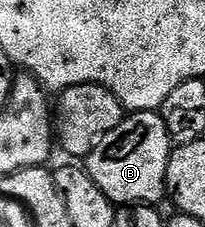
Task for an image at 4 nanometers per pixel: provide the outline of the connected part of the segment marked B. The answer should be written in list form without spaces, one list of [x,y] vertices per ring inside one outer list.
[[[135,111],[124,116],[123,122],[113,131],[109,131],[101,140],[95,144],[95,150],[85,158],[85,168],[87,174],[105,191],[105,195],[116,206],[125,205],[154,205],[164,200],[167,193],[167,168],[173,142],[162,116],[155,111]]]

